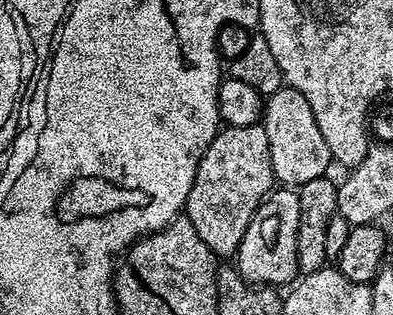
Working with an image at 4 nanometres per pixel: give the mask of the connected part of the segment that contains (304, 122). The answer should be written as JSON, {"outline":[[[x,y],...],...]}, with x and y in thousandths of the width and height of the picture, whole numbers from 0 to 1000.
{"outline":[[[735,273],[712,276],[705,295],[677,305],[664,400],[684,422],[684,486],[695,498],[695,549],[712,584],[758,600],[776,575],[824,565],[832,527],[845,527],[842,476],[807,410],[807,371],[786,346],[786,321]]]}

